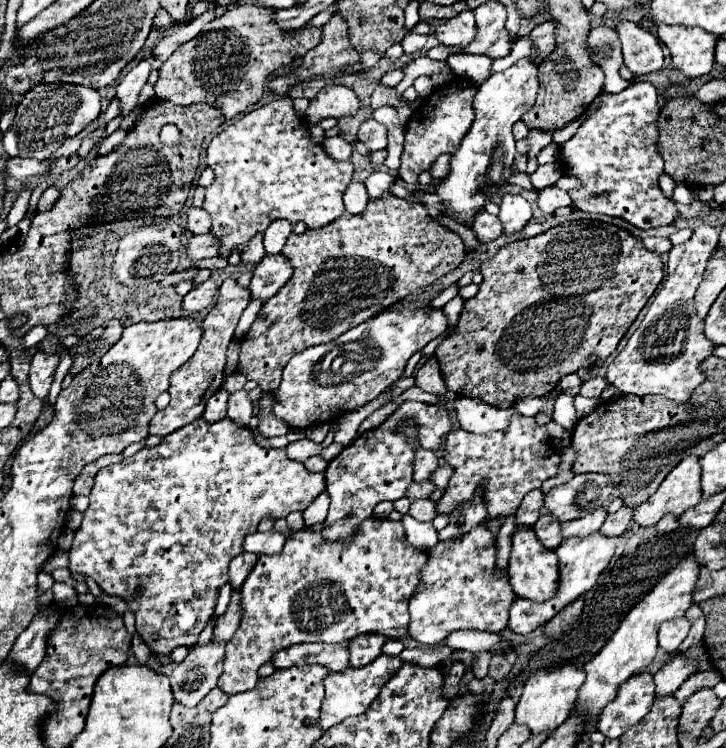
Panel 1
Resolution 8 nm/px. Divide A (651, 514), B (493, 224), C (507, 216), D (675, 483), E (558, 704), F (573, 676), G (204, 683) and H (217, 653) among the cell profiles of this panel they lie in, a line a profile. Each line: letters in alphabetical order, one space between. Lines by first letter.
A D
B
C
E F
G H

